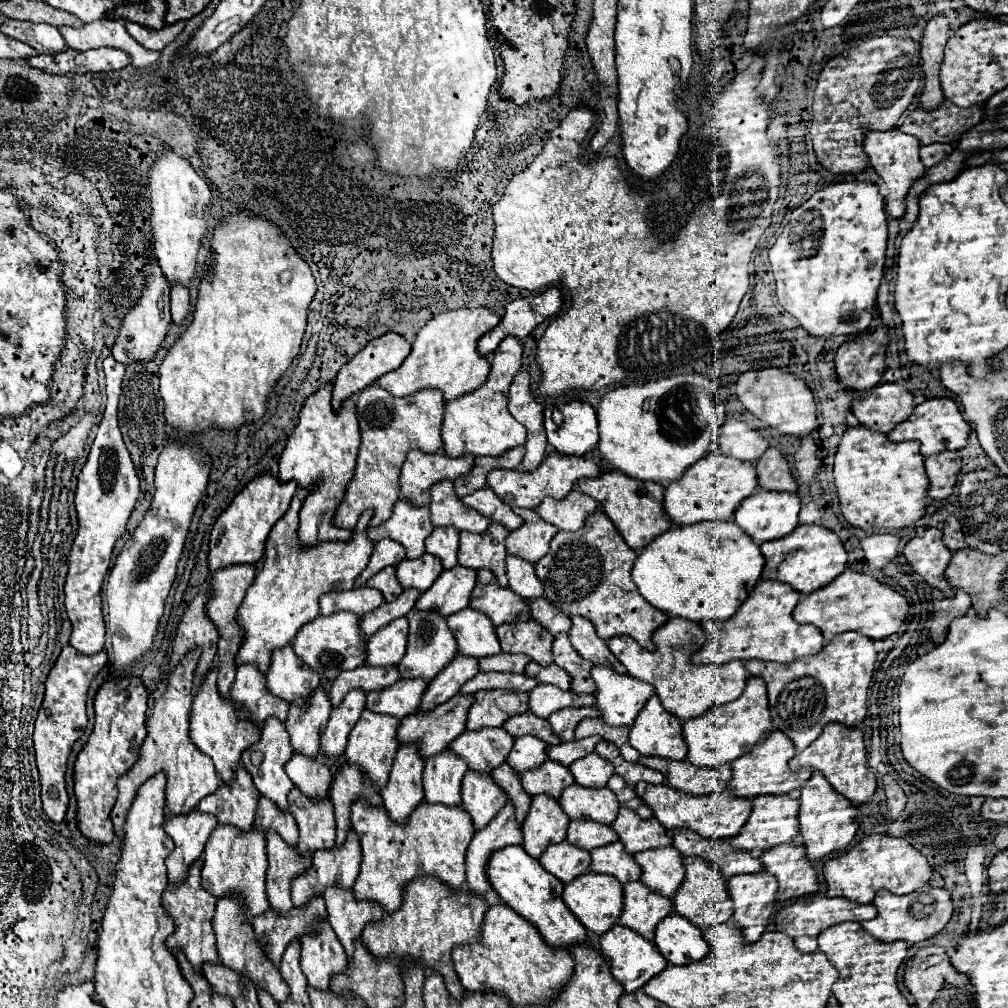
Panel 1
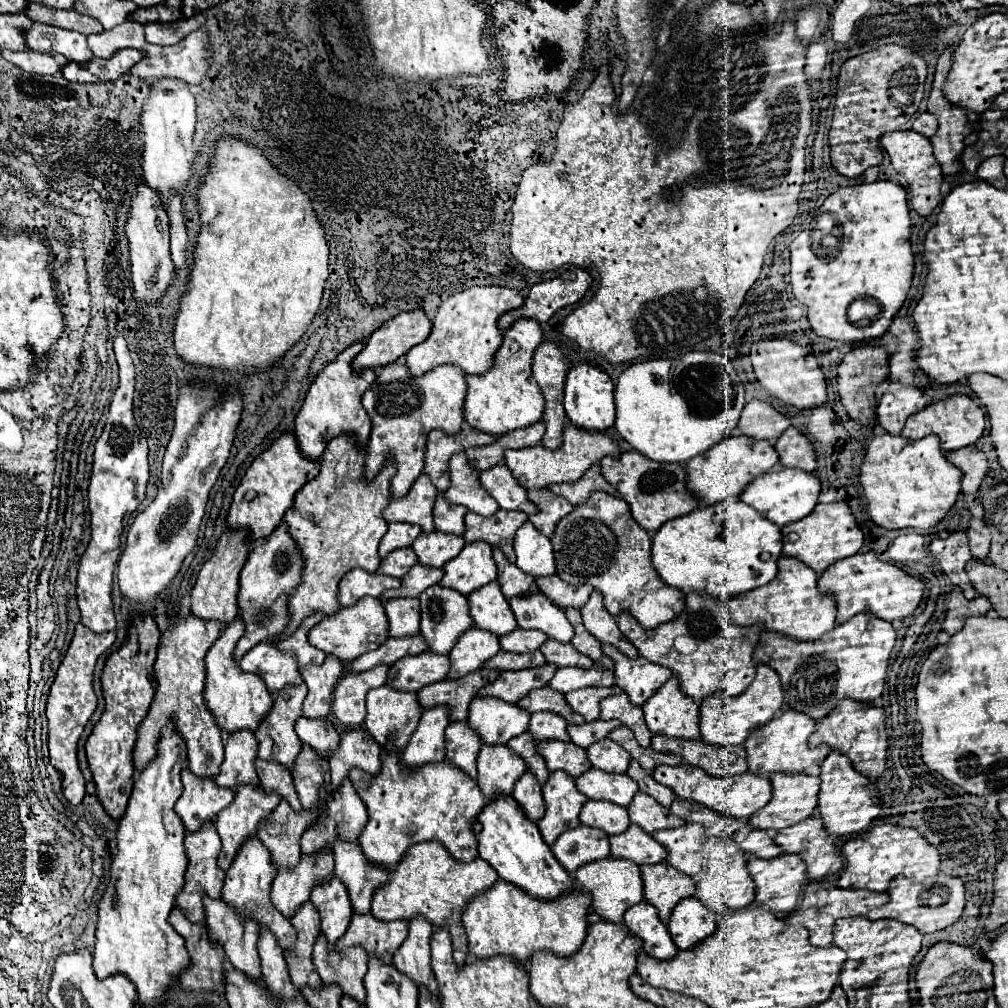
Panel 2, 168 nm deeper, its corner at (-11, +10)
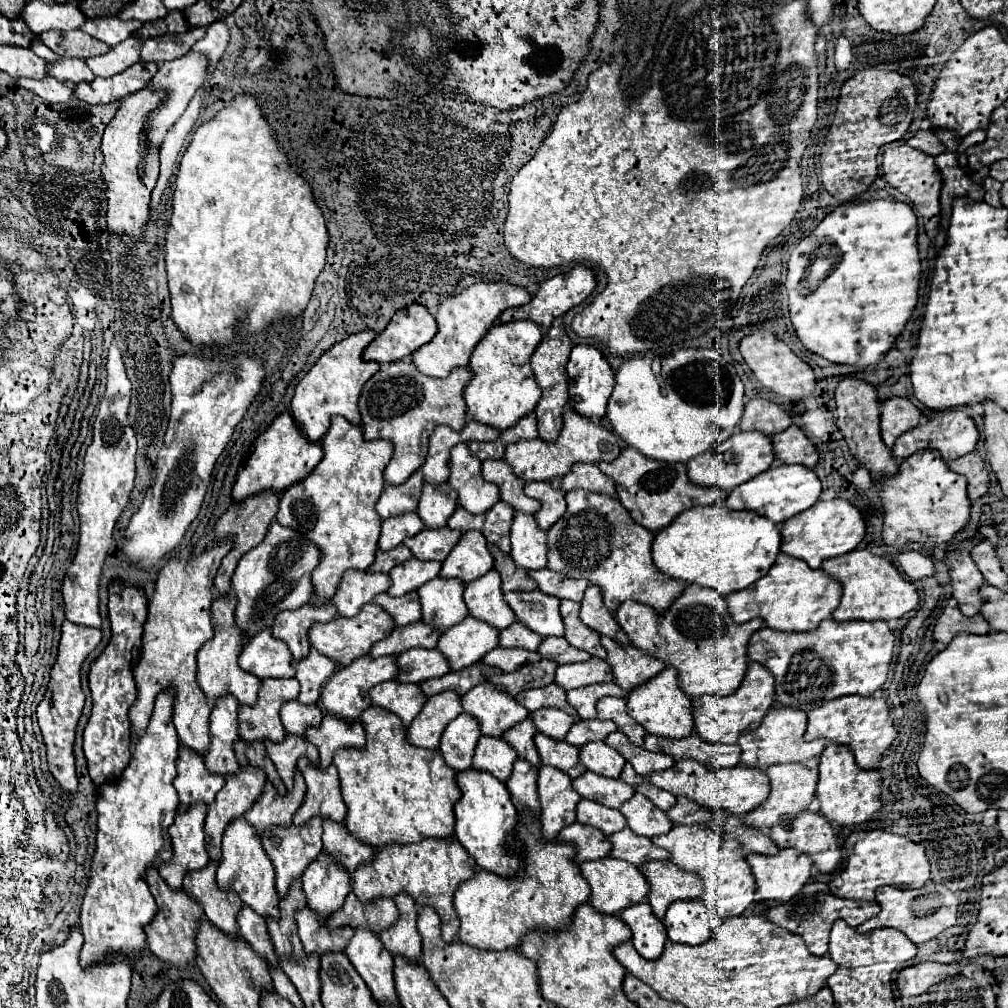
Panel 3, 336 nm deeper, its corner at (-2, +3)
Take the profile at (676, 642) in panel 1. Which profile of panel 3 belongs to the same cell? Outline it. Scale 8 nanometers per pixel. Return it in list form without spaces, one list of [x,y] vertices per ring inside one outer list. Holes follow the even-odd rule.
[[[687,585],[665,613],[655,613],[647,605],[625,601],[617,609],[615,621],[627,633],[633,647],[677,669],[679,687],[689,697],[701,697],[705,693],[725,697],[735,693],[747,671],[747,641],[751,633],[763,627],[761,619],[735,625],[725,599],[713,593],[713,589],[699,585]]]

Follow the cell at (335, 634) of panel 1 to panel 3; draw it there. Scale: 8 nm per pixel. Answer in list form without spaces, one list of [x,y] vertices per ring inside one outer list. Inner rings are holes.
[[[367,603],[361,607],[361,611],[355,617],[335,617],[329,623],[315,623],[309,629],[309,643],[321,655],[333,659],[335,663],[349,665],[351,661],[365,657],[371,651],[373,643],[385,639],[393,629],[395,629],[395,625],[393,625],[393,619],[389,617],[389,613],[381,611],[379,605],[375,605],[375,603]]]

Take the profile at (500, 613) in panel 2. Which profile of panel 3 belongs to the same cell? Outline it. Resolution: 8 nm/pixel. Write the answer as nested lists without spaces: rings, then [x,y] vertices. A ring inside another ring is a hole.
[[[495,569],[485,573],[481,579],[469,583],[469,587],[465,587],[463,599],[471,617],[485,621],[499,631],[515,623],[513,611],[503,601],[501,579]]]

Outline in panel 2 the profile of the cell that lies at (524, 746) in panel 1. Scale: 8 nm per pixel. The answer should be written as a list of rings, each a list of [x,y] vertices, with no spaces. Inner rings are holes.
[[[536,712],[530,718],[528,730],[532,732],[536,742],[540,742],[540,740],[564,740],[566,742],[566,740],[570,740],[566,726],[568,726],[568,722],[554,712]]]

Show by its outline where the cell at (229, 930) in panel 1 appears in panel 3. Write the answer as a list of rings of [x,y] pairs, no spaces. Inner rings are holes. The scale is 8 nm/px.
[[[243,819],[233,821],[229,829],[225,829],[223,837],[223,857],[217,867],[217,885],[223,891],[233,891],[241,897],[241,901],[251,907],[255,913],[263,917],[277,919],[279,913],[279,897],[273,889],[273,865],[267,853],[261,849],[261,841],[257,839],[255,829]]]

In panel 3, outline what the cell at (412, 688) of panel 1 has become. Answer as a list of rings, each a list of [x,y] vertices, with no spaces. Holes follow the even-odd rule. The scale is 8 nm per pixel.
[[[409,649],[405,653],[401,653],[397,657],[397,667],[399,667],[399,673],[395,677],[395,681],[399,683],[423,683],[427,679],[435,679],[435,677],[443,677],[449,673],[449,665],[447,665],[447,659],[437,651],[437,649]]]

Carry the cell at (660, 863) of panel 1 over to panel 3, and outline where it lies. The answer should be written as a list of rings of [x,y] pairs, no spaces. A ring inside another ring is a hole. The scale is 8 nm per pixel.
[[[675,825],[669,833],[651,839],[657,847],[669,851],[669,859],[683,871],[699,873],[709,855],[721,847],[721,833],[699,825]]]

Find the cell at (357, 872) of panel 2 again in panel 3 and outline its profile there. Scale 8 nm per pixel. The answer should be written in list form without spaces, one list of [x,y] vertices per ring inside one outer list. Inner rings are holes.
[[[331,819],[323,821],[323,849],[337,859],[337,863],[347,869],[347,873],[355,873],[355,869],[367,861],[373,861],[375,851],[369,845],[359,843],[349,835],[345,825],[339,825]]]

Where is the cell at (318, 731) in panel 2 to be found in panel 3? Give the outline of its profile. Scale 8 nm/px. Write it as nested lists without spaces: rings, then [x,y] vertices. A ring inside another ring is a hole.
[[[289,701],[281,707],[281,721],[285,727],[285,733],[305,737],[305,731],[309,727],[319,727],[323,719],[323,711],[317,705],[301,705],[297,701]]]

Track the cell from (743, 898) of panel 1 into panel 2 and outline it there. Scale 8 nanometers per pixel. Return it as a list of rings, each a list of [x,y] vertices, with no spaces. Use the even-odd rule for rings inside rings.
[[[780,854],[774,860],[750,856],[748,858],[748,872],[756,882],[756,904],[770,910],[770,912],[782,914],[782,916],[796,908],[802,886],[808,882],[806,880],[806,864],[798,854]]]

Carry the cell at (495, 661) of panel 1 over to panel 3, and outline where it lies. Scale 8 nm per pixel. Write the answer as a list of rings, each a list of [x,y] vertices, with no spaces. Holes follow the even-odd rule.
[[[515,621],[515,625],[511,625],[509,629],[499,633],[499,647],[503,649],[511,649],[511,647],[521,647],[521,649],[529,649],[529,651],[537,651],[539,643],[543,637],[539,637],[537,633],[529,631],[525,625],[519,625]]]

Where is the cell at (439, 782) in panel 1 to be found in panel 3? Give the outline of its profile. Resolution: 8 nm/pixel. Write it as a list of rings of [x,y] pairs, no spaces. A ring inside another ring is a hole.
[[[461,713],[459,717],[455,717],[445,727],[441,743],[439,743],[439,751],[445,759],[445,763],[457,773],[467,771],[471,767],[473,749],[475,749],[479,737],[481,737],[479,725],[477,725],[477,721],[473,721],[471,715]]]

